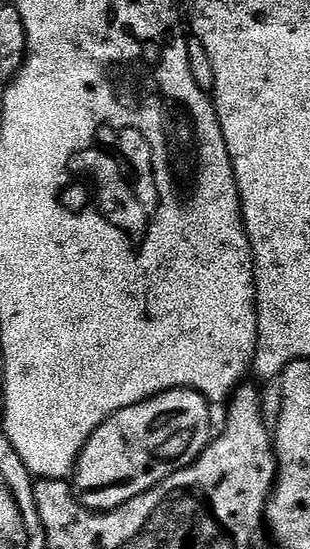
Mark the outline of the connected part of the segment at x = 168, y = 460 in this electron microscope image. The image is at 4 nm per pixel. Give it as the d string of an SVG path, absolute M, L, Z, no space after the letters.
M169 389L154 397L148 397L143 403L120 409L113 413L95 430L91 439L77 457L77 464L71 474L71 484L78 501L94 511L117 509L123 503L135 499L135 495L146 493L175 471L185 469L205 449L211 440L209 433L210 402L202 393L193 389Z

